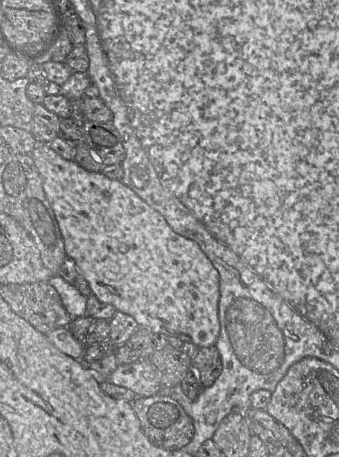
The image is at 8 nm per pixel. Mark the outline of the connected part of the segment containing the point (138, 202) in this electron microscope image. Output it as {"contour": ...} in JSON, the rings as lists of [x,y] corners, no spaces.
{"contour":[[[38,143],[32,150],[31,156],[40,173],[42,187],[58,222],[64,240],[66,255],[76,262],[79,272],[88,282],[92,294],[94,294],[101,302],[113,305],[117,311],[132,316],[139,324],[139,327],[150,329],[154,334],[176,336],[183,341],[195,344],[199,348],[214,346],[220,333],[218,314],[220,296],[219,275],[199,246],[192,240],[174,232],[160,213],[149,206],[140,196],[120,180],[110,179],[104,176],[101,172],[87,171],[79,166],[74,160],[66,160],[61,157],[53,151],[48,144],[49,143]]]}

